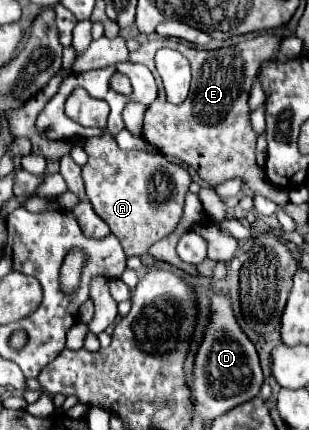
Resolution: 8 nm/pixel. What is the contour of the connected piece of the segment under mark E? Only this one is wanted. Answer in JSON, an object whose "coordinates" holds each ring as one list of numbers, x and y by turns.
{"coordinates":[[255,35,231,47,221,47,213,51,203,51,195,47,185,47,185,43,177,43,183,55,187,55,193,69,193,83,185,103,178,105,167,103,163,83,157,73,154,57,157,49,169,47,169,39,157,39,143,43,137,51,131,53,131,61,147,65,157,81,159,95,151,107,147,107,145,123,143,123,143,139,153,145,157,151,173,157,187,167,193,167,199,177,209,183,211,189,203,189,199,193,199,201,207,217,215,223,225,219,225,205,215,193,215,187,227,179,243,179,243,183,255,193,263,195,277,205,283,206,289,201,288,191,275,187,265,179,265,171,257,167,255,133,251,129,249,119,249,89,257,77,257,71,263,61,271,59,281,45,281,37,277,35]]}

